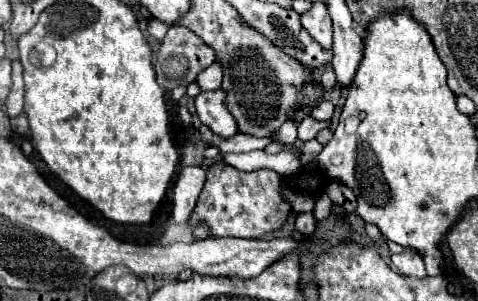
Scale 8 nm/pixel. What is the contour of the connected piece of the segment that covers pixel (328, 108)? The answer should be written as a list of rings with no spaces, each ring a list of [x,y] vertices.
[[[322,100],[320,104],[316,104],[316,106],[310,110],[310,116],[316,118],[316,120],[320,120],[320,122],[328,122],[328,120],[332,118],[332,112],[334,112],[334,104]]]

